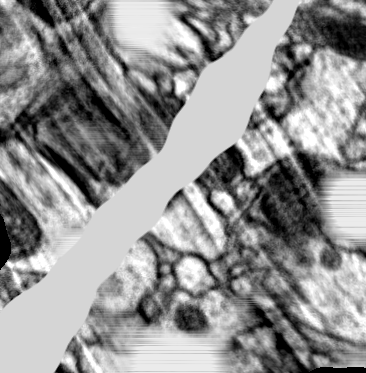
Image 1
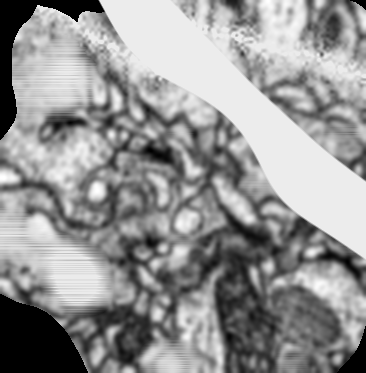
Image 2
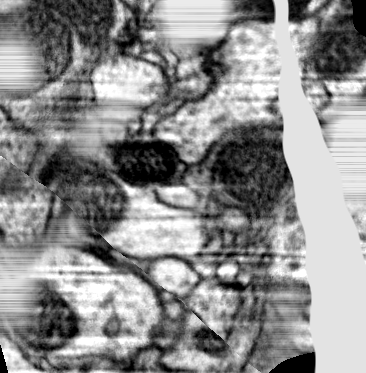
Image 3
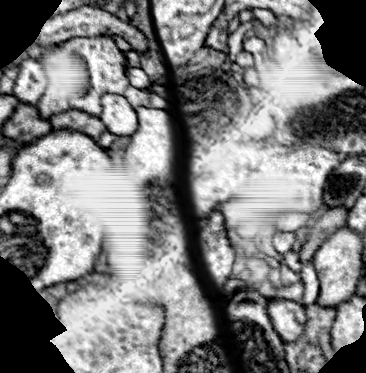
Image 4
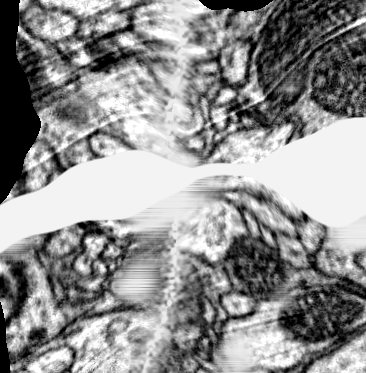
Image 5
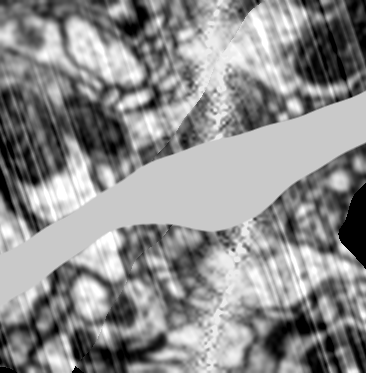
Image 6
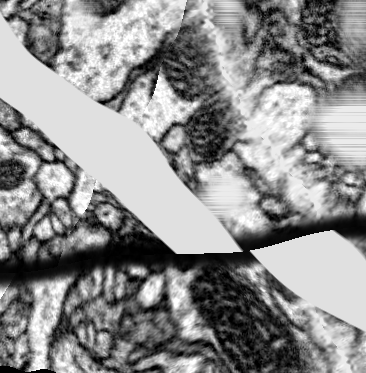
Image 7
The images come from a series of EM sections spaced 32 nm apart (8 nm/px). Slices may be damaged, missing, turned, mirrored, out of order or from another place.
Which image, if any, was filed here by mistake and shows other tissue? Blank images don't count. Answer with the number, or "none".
2

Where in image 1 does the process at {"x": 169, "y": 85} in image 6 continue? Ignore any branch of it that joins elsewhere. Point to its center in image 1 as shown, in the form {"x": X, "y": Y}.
{"x": 274, "y": 85}

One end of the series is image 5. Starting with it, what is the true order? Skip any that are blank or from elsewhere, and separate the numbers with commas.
5, 4, 3, 1, 7, 6

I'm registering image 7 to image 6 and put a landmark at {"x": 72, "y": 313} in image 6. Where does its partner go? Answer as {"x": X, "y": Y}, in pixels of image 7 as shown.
{"x": 40, "y": 158}

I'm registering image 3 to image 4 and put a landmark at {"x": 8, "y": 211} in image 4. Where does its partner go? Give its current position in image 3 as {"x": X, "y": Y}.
{"x": 71, "y": 340}

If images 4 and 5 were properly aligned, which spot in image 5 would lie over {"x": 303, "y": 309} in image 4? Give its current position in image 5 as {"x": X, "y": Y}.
{"x": 222, "y": 50}

